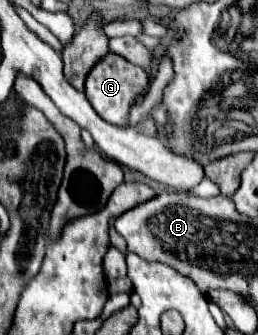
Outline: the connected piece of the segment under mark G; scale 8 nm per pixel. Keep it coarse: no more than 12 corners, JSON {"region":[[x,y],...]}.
{"region":[[107,54],[87,76],[93,110],[127,126],[147,72]]}

